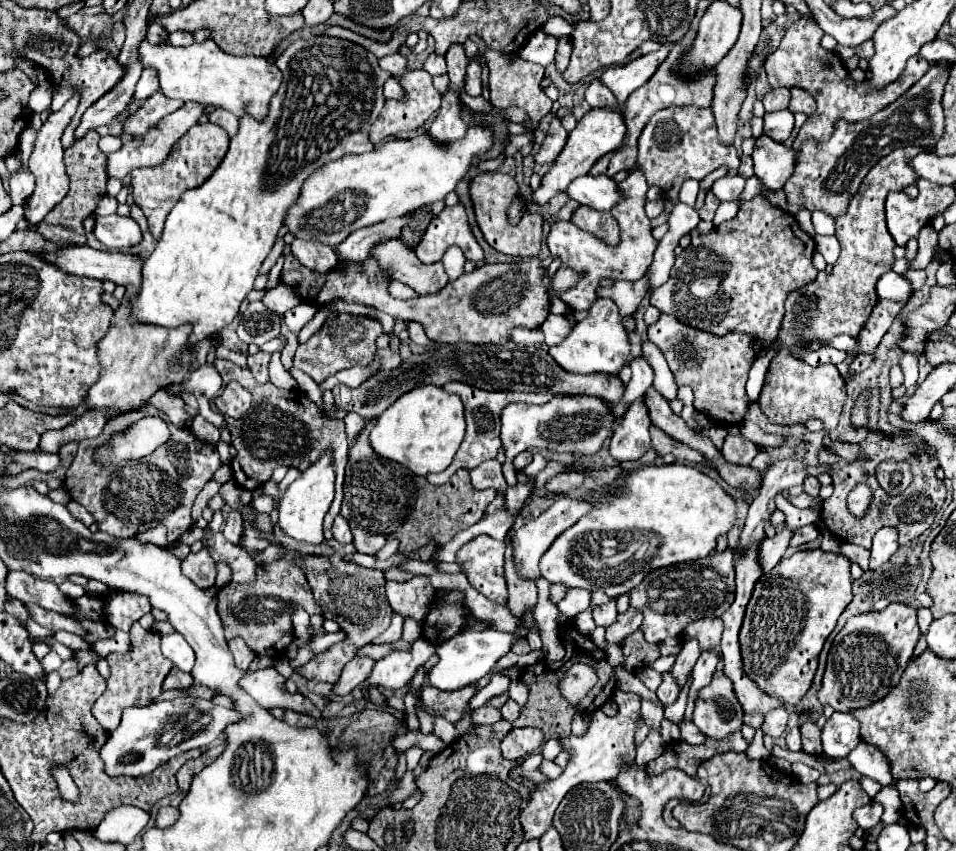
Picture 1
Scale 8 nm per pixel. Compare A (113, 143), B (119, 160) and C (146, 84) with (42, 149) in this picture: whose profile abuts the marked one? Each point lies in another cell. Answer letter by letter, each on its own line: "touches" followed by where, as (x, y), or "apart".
A: apart
B: apart
C: apart

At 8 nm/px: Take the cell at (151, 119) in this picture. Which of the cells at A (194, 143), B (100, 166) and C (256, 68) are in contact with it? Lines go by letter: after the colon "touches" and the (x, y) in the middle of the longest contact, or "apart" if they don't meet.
A: apart
B: apart
C: touches (170, 98)

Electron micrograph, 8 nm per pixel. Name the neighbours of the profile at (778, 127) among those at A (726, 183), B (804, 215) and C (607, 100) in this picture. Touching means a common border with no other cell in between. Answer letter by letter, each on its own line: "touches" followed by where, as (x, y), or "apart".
A: apart
B: apart
C: apart

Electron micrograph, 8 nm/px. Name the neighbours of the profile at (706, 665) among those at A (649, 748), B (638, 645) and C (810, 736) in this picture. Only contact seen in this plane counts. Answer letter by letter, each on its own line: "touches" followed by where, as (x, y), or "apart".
A: apart
B: apart
C: apart

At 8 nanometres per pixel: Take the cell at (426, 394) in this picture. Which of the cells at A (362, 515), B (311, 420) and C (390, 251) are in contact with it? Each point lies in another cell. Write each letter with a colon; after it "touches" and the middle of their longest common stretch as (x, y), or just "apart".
A: touches (390, 458)
B: apart
C: apart

